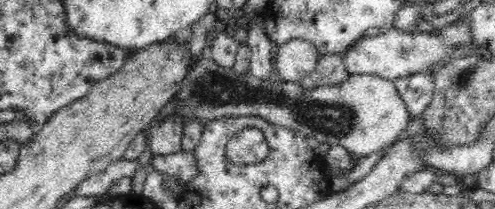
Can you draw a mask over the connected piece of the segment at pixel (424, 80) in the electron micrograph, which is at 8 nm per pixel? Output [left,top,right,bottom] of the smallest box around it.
[395,72,435,120]

